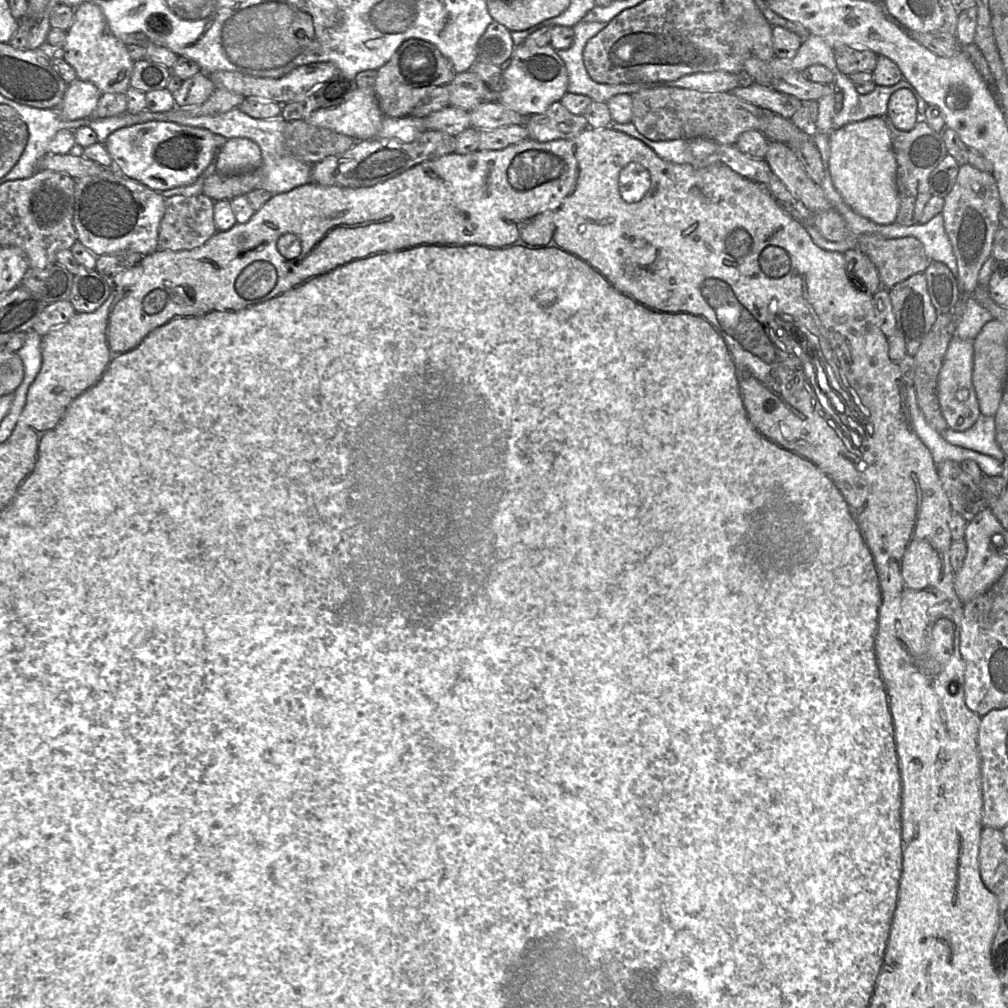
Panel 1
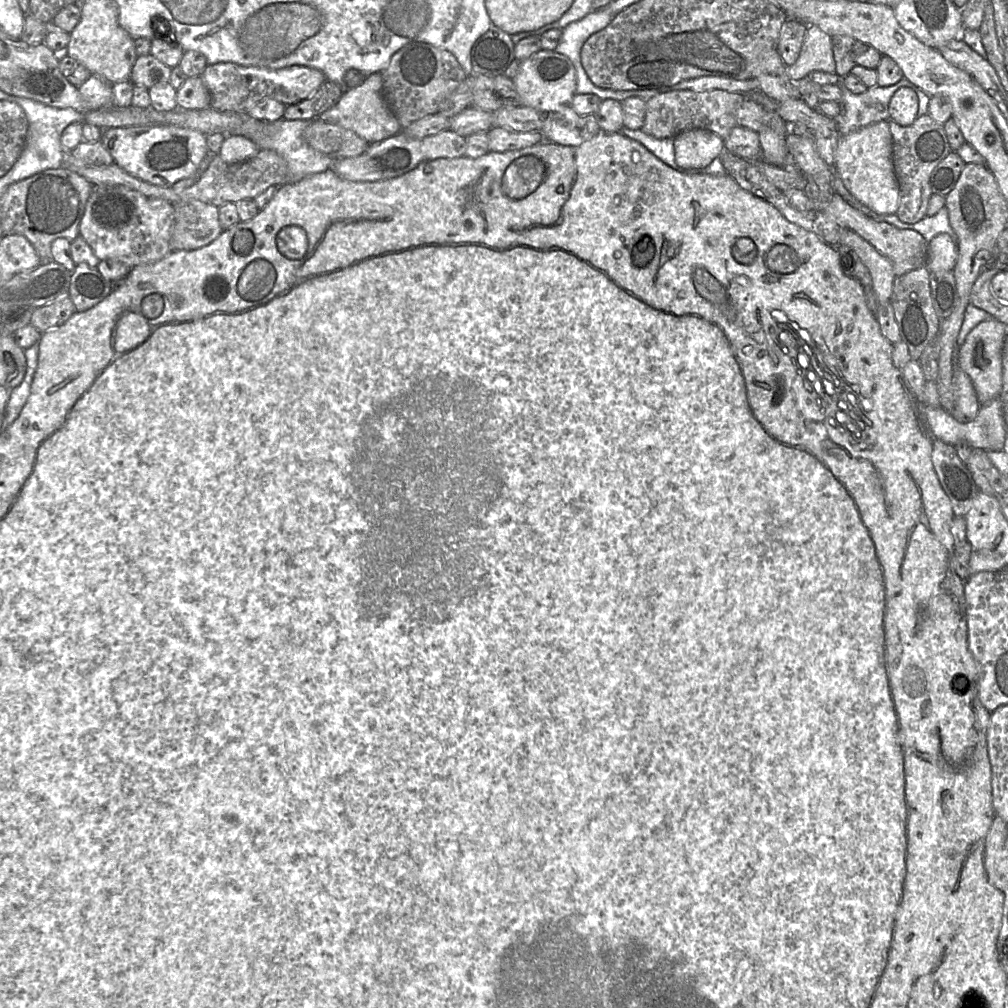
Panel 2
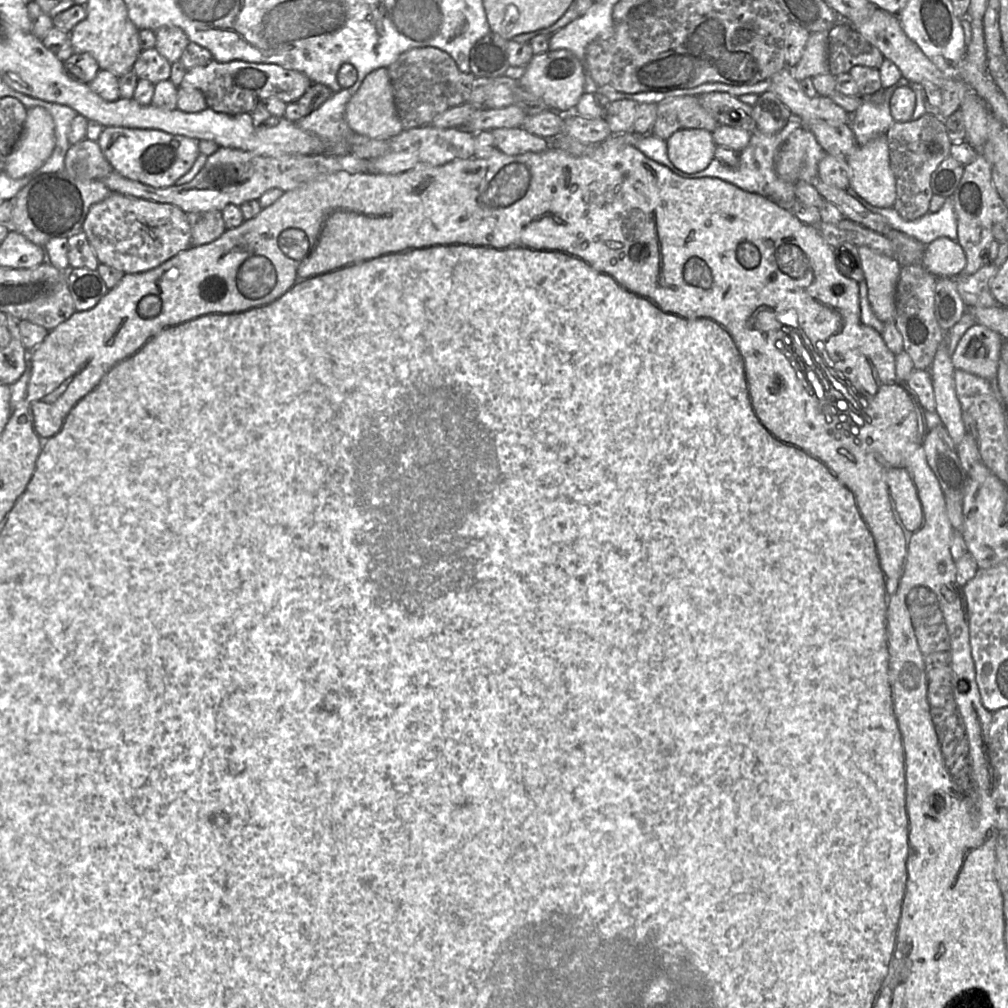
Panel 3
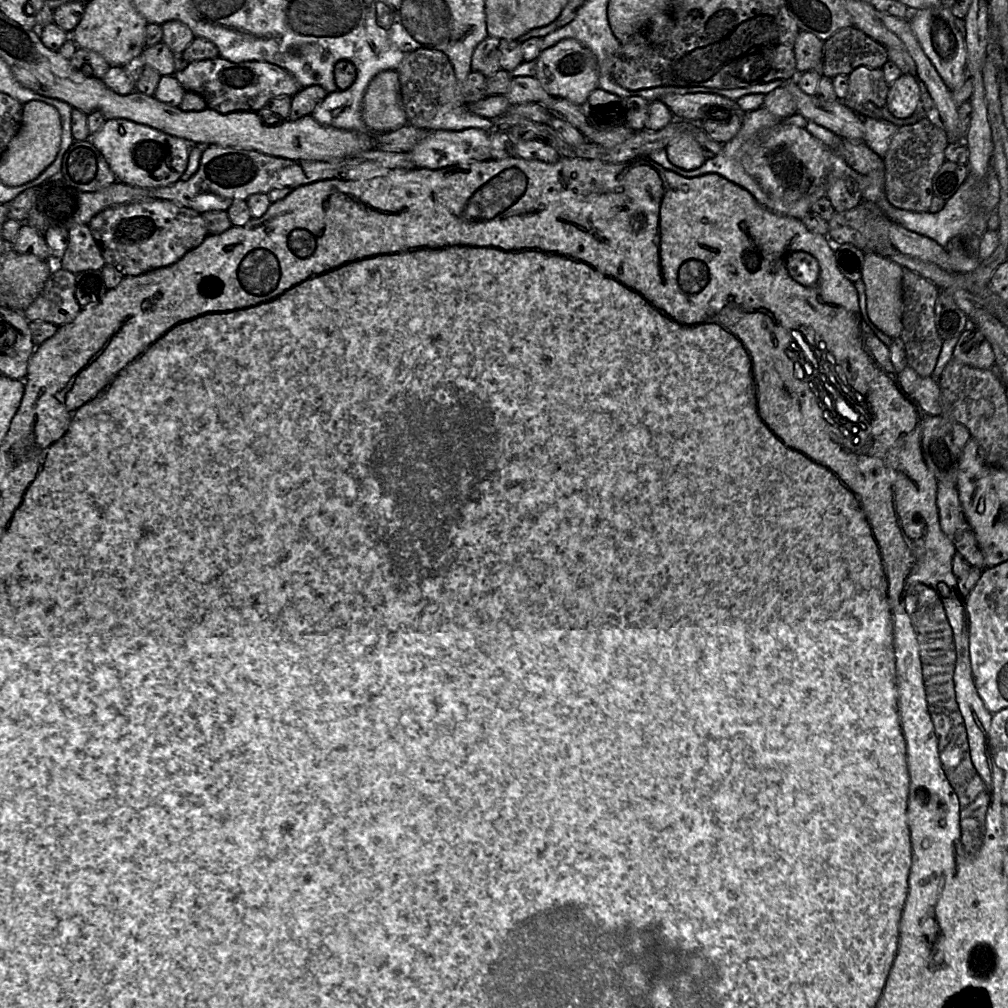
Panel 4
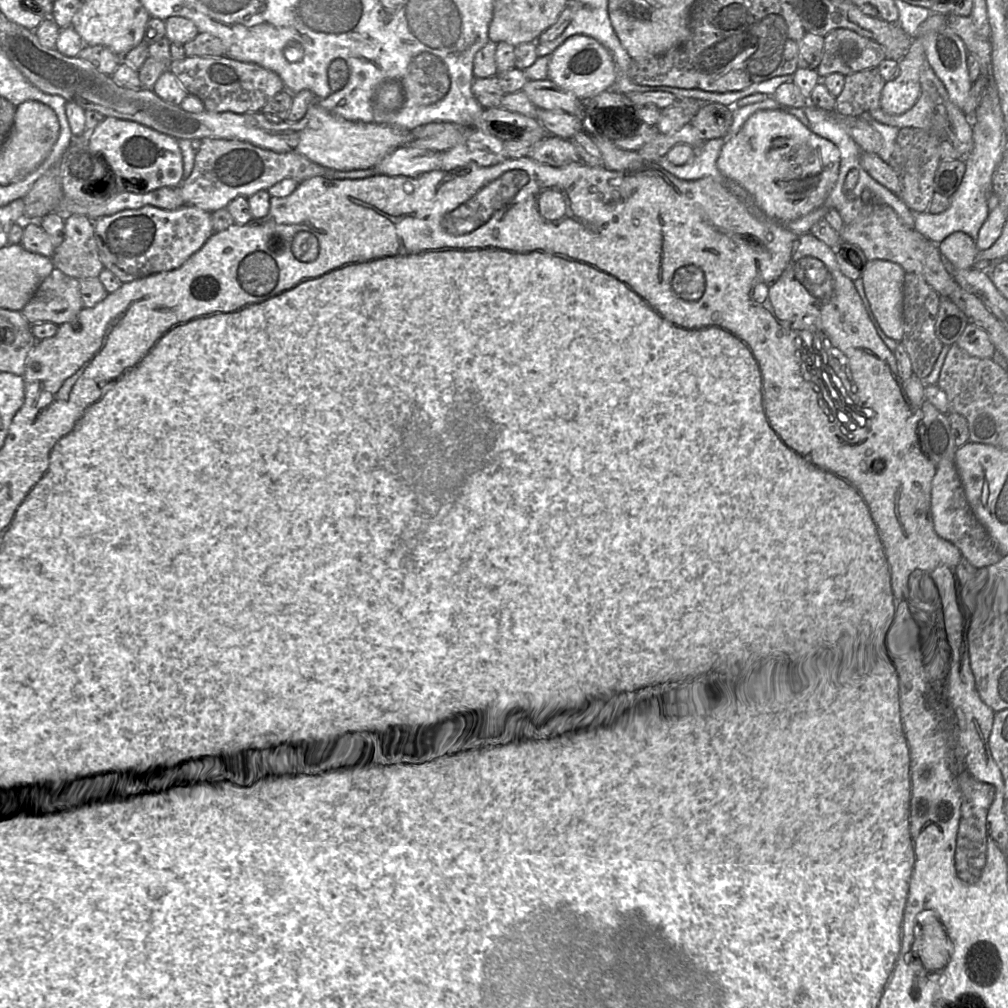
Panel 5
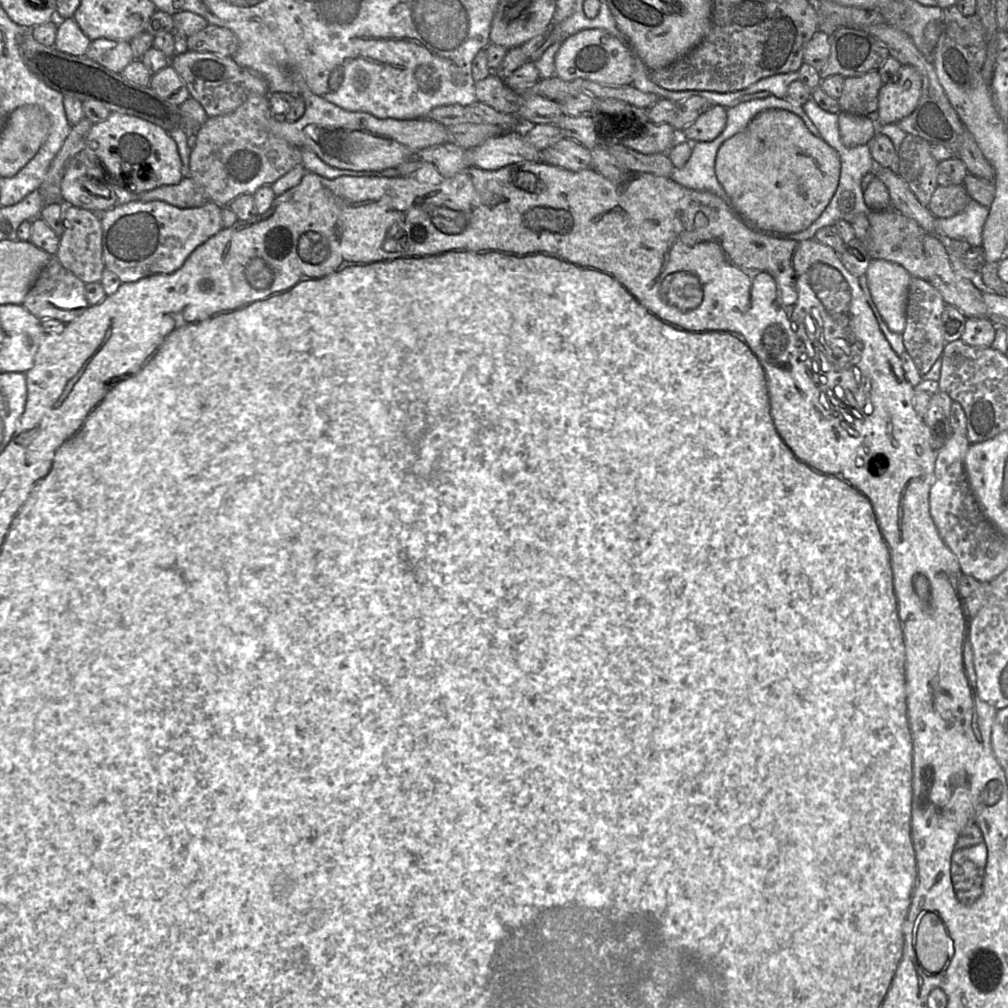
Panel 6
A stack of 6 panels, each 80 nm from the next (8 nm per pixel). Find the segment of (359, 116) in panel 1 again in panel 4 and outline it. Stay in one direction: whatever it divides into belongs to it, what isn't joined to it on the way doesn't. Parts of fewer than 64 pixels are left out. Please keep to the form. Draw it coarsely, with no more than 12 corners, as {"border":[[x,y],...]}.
{"border":[[396,70],[370,81],[362,116],[382,134],[407,125]]}

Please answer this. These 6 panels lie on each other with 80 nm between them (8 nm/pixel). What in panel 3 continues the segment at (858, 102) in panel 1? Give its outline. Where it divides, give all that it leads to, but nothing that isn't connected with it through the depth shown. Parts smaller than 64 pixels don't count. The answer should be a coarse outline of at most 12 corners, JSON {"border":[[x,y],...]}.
{"border":[[902,77],[877,94],[862,97],[849,126],[859,144],[888,131],[895,122],[890,97],[911,83]]}

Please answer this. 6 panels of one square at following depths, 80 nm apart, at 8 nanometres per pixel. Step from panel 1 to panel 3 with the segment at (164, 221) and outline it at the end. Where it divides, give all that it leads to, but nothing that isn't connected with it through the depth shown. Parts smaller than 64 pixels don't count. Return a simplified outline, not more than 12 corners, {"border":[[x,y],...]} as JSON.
{"border":[[220,210],[187,213],[191,246],[227,229]]}

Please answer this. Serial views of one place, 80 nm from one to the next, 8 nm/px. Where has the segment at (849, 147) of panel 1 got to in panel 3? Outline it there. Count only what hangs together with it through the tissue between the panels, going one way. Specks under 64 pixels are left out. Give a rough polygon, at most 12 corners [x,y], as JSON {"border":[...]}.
{"border":[[887,136],[846,157],[850,189],[891,208],[896,181]]}

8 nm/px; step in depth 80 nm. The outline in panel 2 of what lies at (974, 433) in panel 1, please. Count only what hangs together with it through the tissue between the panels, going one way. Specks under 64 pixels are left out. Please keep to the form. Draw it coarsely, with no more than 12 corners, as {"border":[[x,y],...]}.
{"border":[[999,399],[981,405],[975,419],[956,421],[939,406],[924,406],[928,433],[953,446],[986,452],[1004,448]]}

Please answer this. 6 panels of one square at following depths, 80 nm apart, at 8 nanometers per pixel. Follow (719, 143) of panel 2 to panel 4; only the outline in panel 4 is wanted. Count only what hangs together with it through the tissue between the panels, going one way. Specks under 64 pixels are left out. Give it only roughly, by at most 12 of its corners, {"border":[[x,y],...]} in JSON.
{"border":[[691,134],[675,137],[666,147],[668,160],[694,170],[707,157]]}

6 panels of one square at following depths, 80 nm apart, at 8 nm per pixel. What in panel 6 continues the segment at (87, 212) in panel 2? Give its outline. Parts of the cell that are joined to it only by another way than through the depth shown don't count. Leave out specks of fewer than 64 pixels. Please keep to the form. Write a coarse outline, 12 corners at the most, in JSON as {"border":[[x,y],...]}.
{"border":[[159,200],[100,214],[122,283],[173,273],[223,229],[213,202]]}

